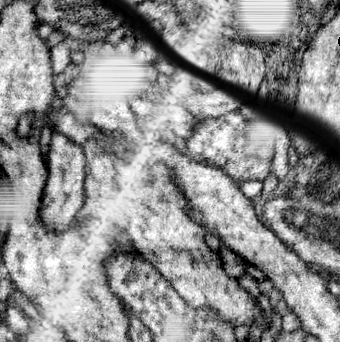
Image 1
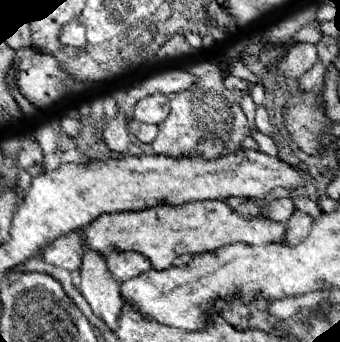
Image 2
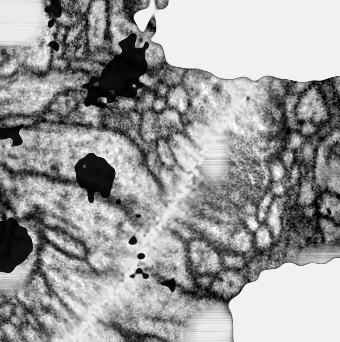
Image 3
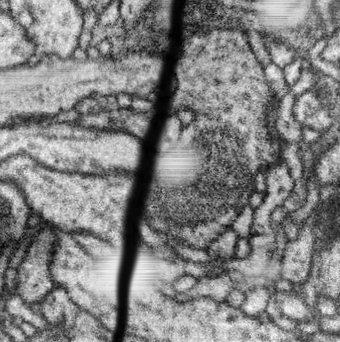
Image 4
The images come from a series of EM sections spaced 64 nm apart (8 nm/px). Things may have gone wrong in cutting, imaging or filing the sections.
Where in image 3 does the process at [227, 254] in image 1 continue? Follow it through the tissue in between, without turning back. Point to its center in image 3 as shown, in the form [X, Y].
[228, 284]

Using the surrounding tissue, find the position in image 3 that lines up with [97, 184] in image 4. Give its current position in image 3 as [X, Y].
[66, 190]

